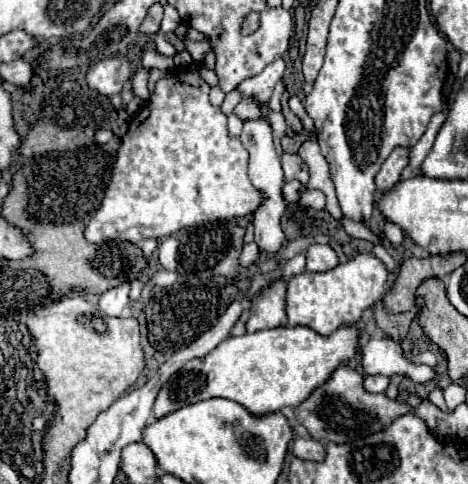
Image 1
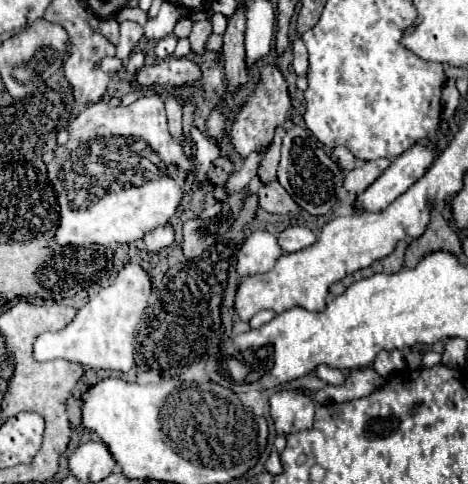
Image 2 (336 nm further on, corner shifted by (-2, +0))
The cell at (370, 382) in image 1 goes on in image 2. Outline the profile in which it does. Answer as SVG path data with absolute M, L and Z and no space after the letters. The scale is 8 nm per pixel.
M319 367L319 371L315 371L315 375L319 379L323 379L329 385L341 385L347 381L347 373L339 371L339 369L329 369L329 367Z

